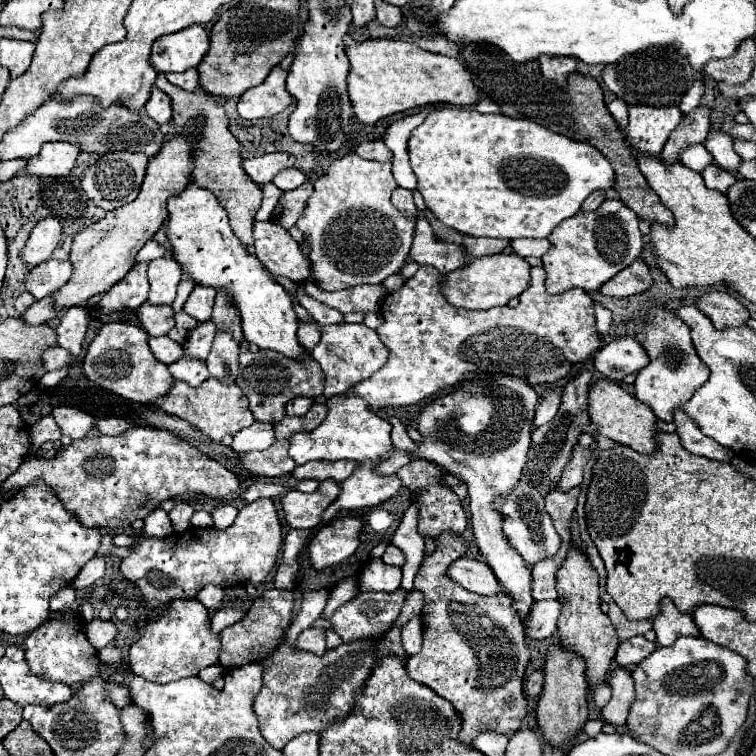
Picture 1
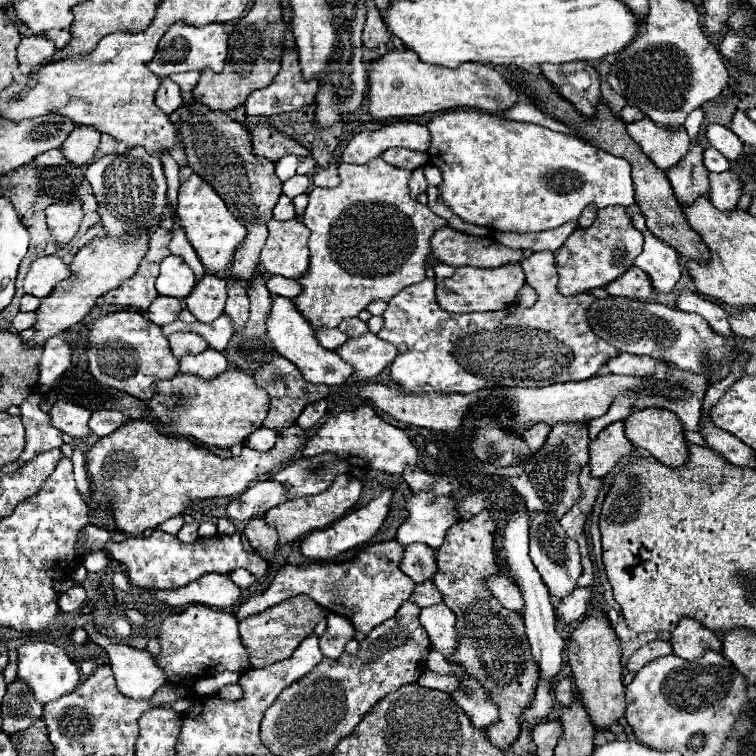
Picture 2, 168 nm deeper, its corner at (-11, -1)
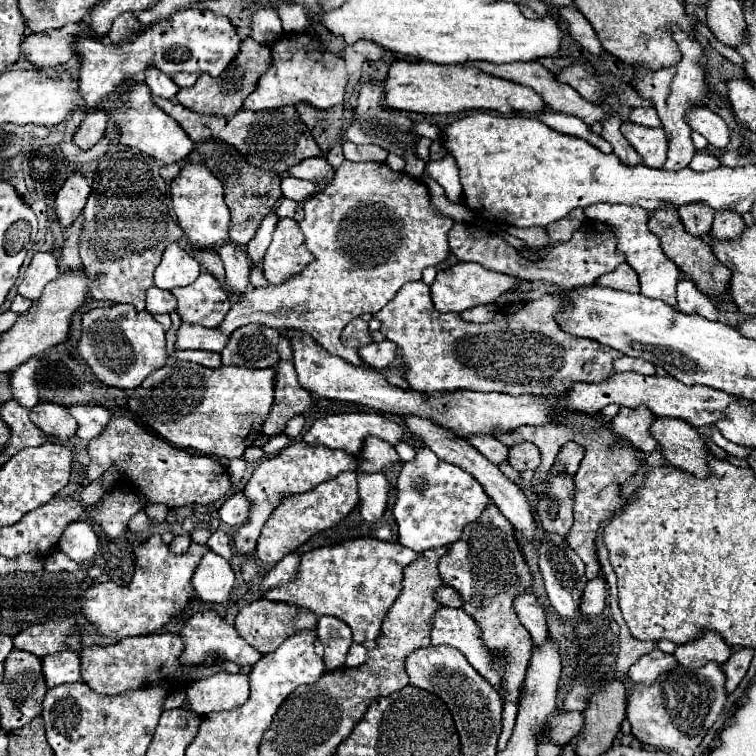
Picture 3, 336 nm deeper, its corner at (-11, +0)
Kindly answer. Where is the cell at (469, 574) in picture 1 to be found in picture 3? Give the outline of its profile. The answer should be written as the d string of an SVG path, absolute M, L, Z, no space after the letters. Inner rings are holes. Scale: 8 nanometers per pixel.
M523 593L515 599L515 611L525 625L525 629L531 633L531 639L535 645L543 645L549 639L547 623L545 623L545 611L535 595Z

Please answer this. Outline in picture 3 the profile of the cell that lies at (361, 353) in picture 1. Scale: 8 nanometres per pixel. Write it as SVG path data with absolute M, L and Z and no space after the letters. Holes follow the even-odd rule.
M383 341L383 343L371 343L371 345L363 345L359 349L359 355L363 357L363 361L375 369L385 369L389 367L395 357L397 357L397 345L391 341Z

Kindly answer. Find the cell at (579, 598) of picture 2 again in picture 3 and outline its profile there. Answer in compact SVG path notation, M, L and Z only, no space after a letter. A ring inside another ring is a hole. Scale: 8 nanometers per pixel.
M595 577L587 583L587 589L583 591L583 613L587 617L599 615L605 609L605 597L607 597L607 583L603 577Z

